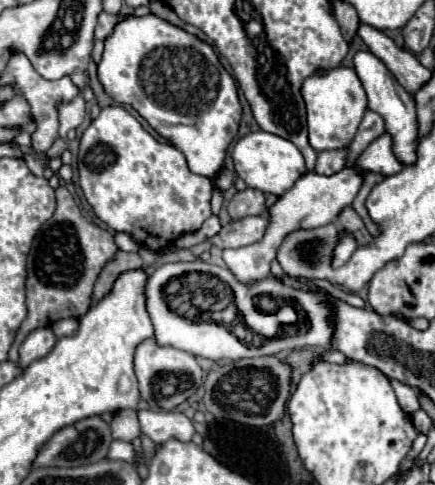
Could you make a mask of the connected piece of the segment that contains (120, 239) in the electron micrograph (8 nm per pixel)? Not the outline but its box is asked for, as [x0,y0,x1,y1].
[115,233,139,251]

